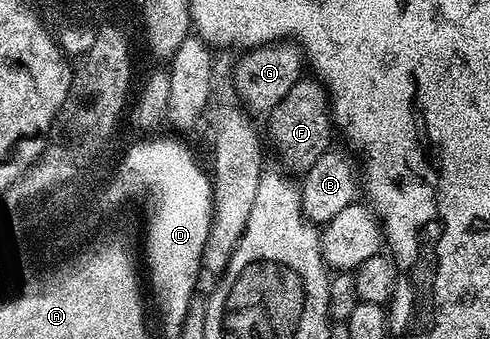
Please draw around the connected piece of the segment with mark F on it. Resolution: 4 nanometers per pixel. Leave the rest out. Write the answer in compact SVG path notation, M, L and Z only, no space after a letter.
M302 76L268 113L267 121L269 141L290 174L304 175L315 164L315 159L319 159L319 155L323 155L334 144L335 122L329 107L329 94L325 92L324 85L312 76Z

